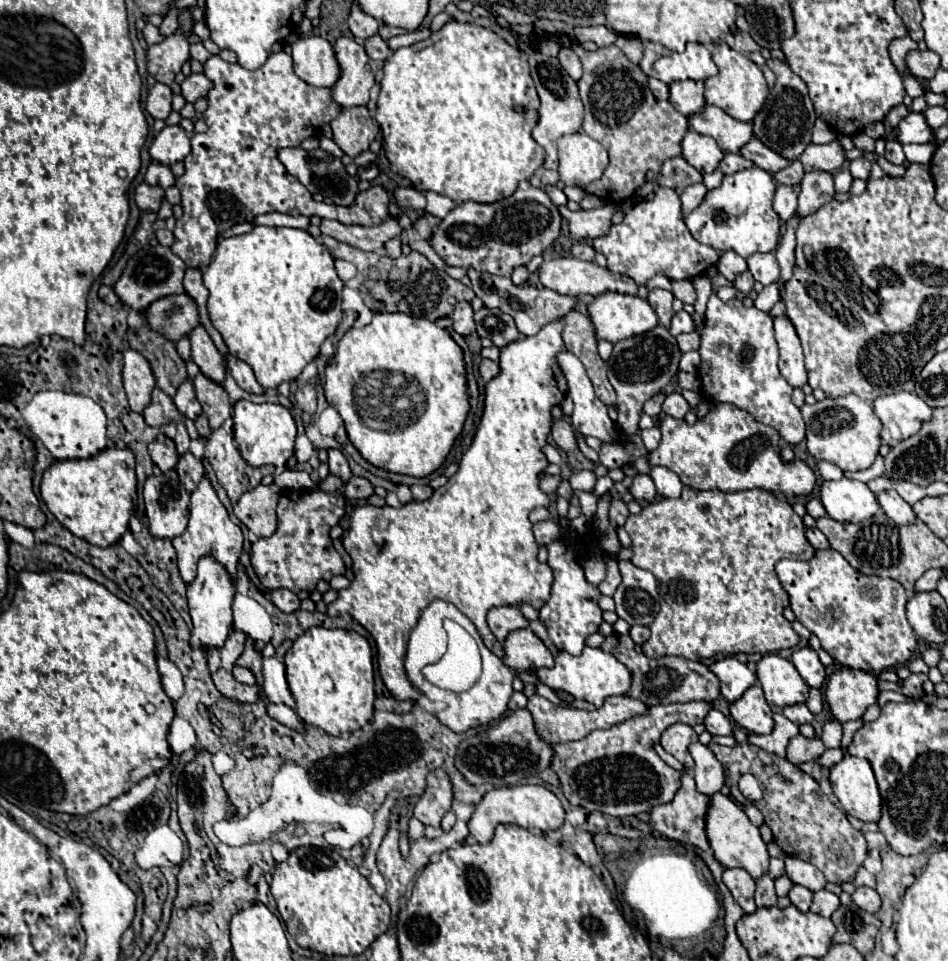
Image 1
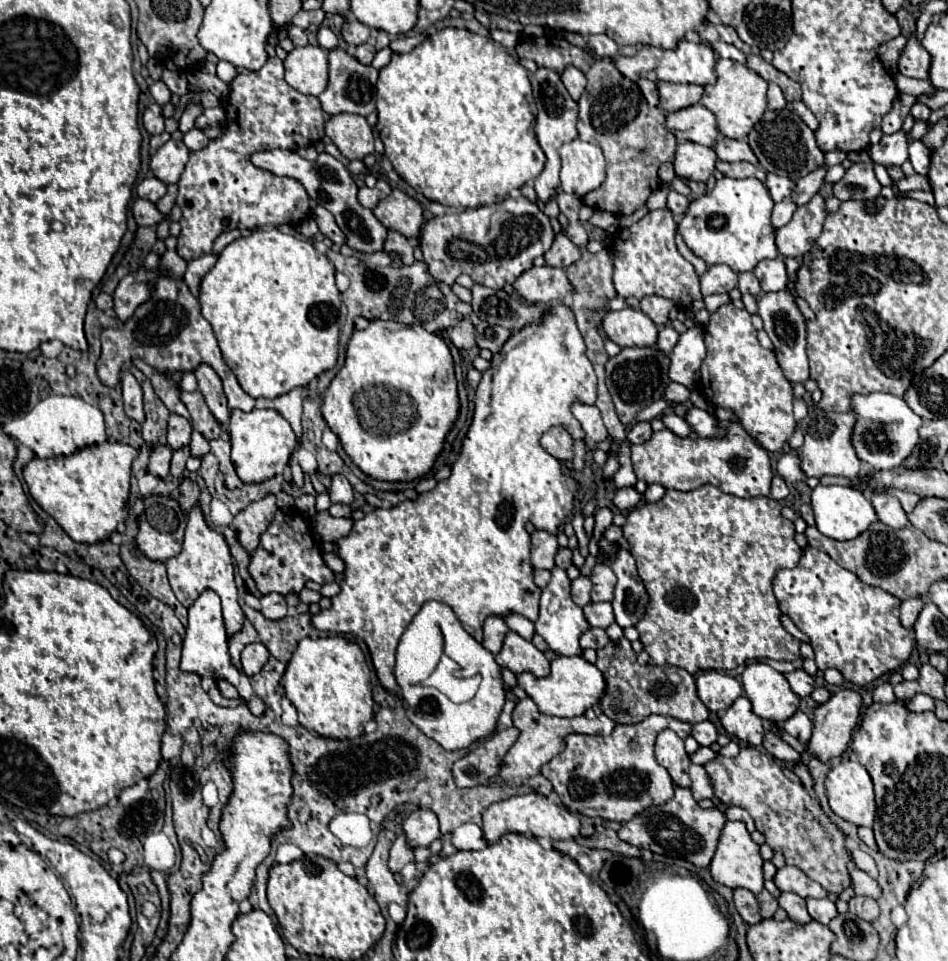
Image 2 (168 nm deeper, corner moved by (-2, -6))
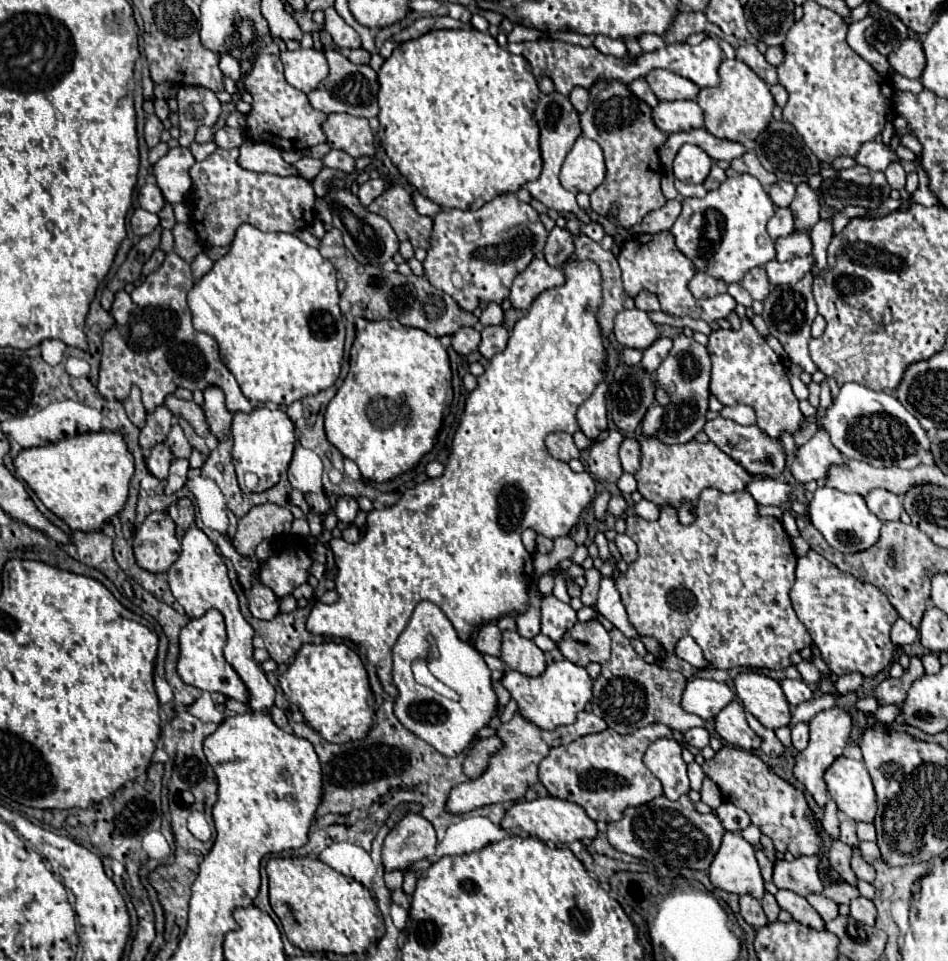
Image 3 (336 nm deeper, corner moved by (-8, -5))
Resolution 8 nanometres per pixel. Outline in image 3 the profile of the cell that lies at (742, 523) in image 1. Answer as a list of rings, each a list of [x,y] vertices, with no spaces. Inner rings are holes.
[[[705,489],[697,503],[697,521],[687,527],[677,521],[673,507],[661,507],[661,517],[653,523],[629,515],[627,535],[637,543],[639,555],[615,581],[615,587],[639,637],[649,635],[663,645],[667,659],[657,661],[661,667],[681,671],[685,677],[697,673],[695,667],[673,653],[675,643],[685,635],[695,639],[703,649],[705,659],[715,669],[785,669],[791,665],[791,653],[811,647],[811,635],[795,615],[789,599],[797,563],[791,539],[779,519],[761,517],[757,513],[757,503],[747,491],[725,495],[717,489]]]

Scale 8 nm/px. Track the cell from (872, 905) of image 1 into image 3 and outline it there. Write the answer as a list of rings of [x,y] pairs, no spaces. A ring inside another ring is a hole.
[[[857,897],[849,903],[851,907],[851,917],[857,919],[859,923],[865,923],[865,925],[873,925],[875,923],[875,917],[877,917],[877,909],[873,905],[873,901],[865,899],[865,897]]]

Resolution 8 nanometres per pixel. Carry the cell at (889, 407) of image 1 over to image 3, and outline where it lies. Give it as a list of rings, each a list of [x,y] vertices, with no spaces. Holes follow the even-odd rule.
[[[859,383],[841,385],[837,397],[825,409],[825,417],[817,419],[817,427],[825,429],[831,443],[847,459],[865,461],[873,467],[905,467],[913,469],[929,451],[929,439],[919,421],[889,393],[871,391]]]

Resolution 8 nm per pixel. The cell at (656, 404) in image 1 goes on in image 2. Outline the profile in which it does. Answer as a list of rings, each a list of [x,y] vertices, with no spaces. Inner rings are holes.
[[[637,422],[631,430],[629,430],[629,434],[627,434],[627,440],[631,442],[631,444],[643,444],[643,442],[647,442],[649,438],[651,438],[651,434],[653,434],[653,430],[651,430],[651,422]]]

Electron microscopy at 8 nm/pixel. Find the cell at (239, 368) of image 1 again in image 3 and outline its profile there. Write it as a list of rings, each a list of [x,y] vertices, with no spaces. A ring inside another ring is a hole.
[[[167,253],[163,265],[157,271],[153,271],[151,275],[147,275],[145,283],[141,283],[139,287],[133,289],[131,299],[137,305],[133,317],[129,319],[127,325],[115,325],[103,335],[103,355],[101,355],[101,369],[99,369],[99,381],[97,381],[97,389],[103,399],[107,399],[107,401],[115,399],[115,401],[123,403],[129,397],[129,387],[135,385],[141,389],[141,397],[143,397],[143,405],[145,405],[147,413],[151,413],[163,403],[163,399],[167,395],[175,393],[177,387],[183,387],[189,391],[195,391],[195,389],[205,391],[205,387],[215,385],[225,393],[225,405],[231,413],[237,413],[237,411],[251,413],[253,411],[253,405],[241,393],[235,377],[221,363],[215,339],[209,337],[207,333],[195,331],[191,325],[191,311],[187,307],[187,293],[191,291],[193,283],[195,281],[193,281],[189,263],[185,263],[175,253]]]

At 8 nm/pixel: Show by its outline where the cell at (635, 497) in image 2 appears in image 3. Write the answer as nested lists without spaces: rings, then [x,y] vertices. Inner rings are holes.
[[[615,495],[615,497],[609,499],[609,507],[607,507],[607,511],[609,511],[611,515],[621,517],[621,515],[625,513],[625,509],[627,509],[627,503],[625,503],[625,499],[623,499],[621,495]]]

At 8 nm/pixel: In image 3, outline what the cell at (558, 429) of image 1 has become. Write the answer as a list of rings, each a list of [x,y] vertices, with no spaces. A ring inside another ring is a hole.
[[[563,431],[551,433],[545,439],[545,445],[547,445],[547,451],[559,461],[569,461],[569,459],[575,459],[581,455],[581,451],[573,443],[573,437],[569,433],[563,433]]]

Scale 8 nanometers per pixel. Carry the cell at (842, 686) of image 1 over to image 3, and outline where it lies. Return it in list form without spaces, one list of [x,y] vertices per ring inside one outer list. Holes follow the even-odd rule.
[[[839,707],[821,711],[809,721],[809,733],[811,733],[811,737],[809,737],[807,749],[797,753],[797,757],[795,757],[793,775],[813,795],[815,803],[819,807],[825,807],[825,803],[829,801],[829,793],[827,793],[827,787],[825,787],[825,781],[823,781],[823,773],[843,753],[843,747],[847,745],[849,733],[851,733],[851,717],[849,717],[847,711],[843,711]]]

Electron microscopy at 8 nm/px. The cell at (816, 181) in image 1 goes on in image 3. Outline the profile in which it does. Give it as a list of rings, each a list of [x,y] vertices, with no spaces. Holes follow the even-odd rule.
[[[791,233],[789,237],[781,237],[775,241],[777,261],[789,261],[793,257],[803,257],[811,253],[811,239],[809,233]]]

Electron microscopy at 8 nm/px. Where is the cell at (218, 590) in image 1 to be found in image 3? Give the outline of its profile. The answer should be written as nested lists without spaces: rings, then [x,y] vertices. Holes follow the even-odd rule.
[[[211,609],[201,619],[189,621],[179,633],[177,673],[187,685],[193,685],[193,687],[197,687],[201,691],[209,691],[209,693],[217,691],[217,693],[223,693],[231,699],[245,703],[247,687],[235,673],[235,669],[231,669],[231,665],[223,657],[225,641],[227,641],[227,633],[225,633],[225,625],[223,625],[223,615],[219,611]]]

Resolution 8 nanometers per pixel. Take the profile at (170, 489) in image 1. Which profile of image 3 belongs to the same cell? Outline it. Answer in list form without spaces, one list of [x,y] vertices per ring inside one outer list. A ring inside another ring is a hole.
[[[151,513],[133,535],[133,555],[141,569],[165,573],[179,557],[181,545],[175,537],[175,523],[163,513]]]

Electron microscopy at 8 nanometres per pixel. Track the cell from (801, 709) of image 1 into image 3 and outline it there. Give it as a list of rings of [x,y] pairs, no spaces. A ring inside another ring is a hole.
[[[797,723],[793,729],[791,729],[791,739],[793,739],[793,747],[797,751],[803,751],[809,743],[809,725],[807,723]]]

